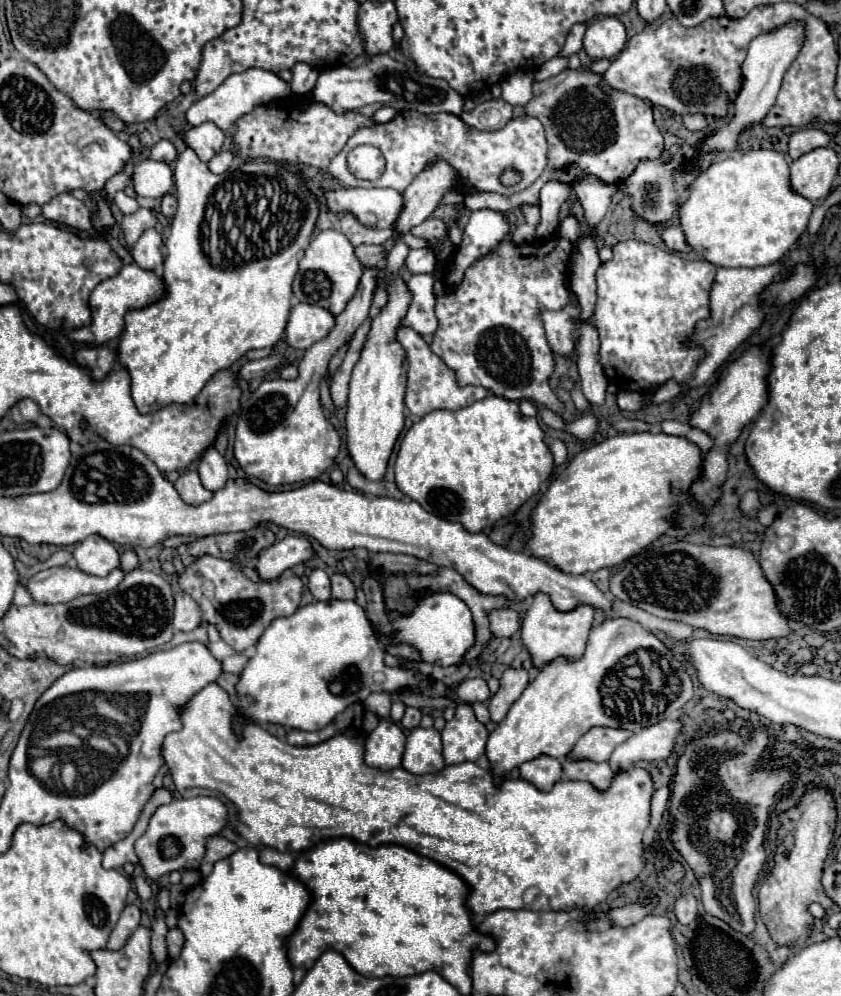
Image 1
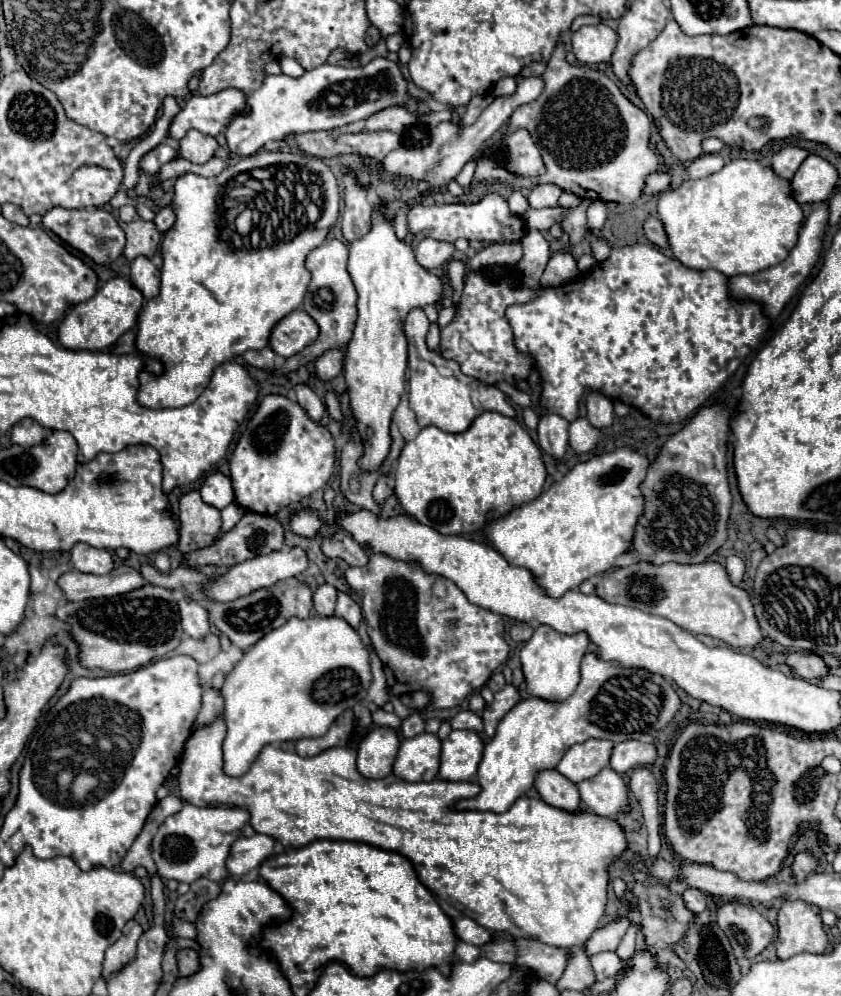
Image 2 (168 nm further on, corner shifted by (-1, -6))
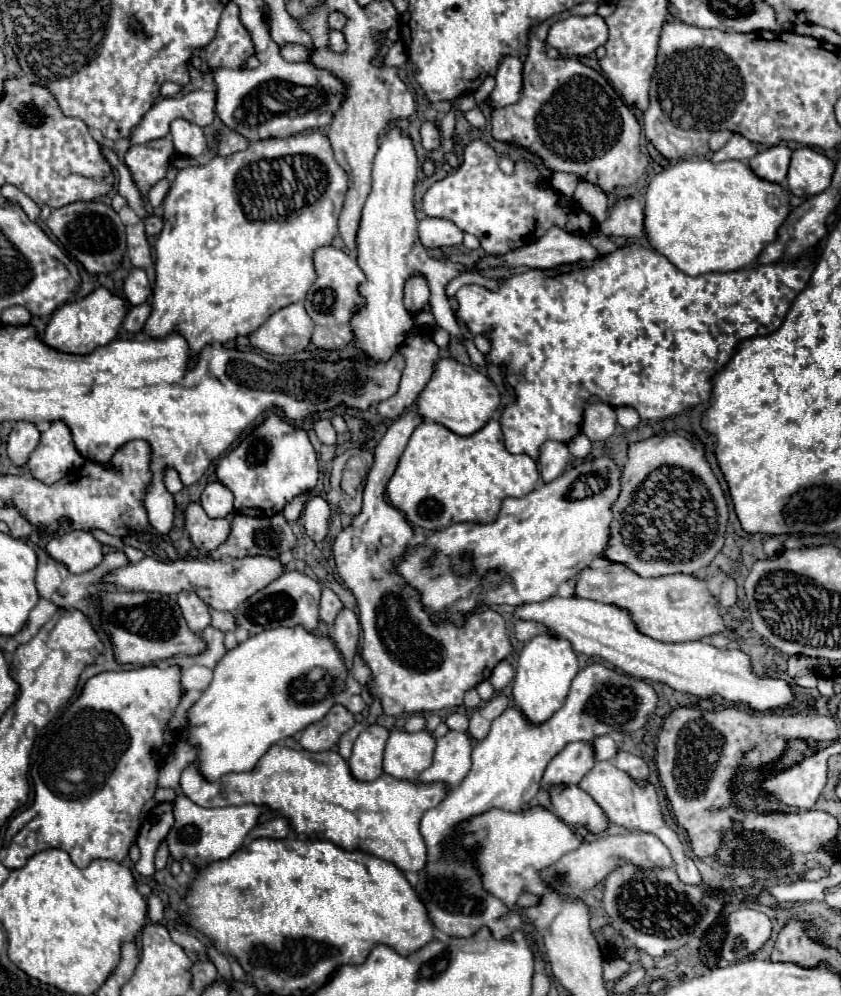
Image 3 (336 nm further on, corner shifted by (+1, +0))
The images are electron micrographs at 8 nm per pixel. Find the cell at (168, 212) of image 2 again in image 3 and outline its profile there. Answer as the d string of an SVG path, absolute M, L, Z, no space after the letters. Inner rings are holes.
M149 215L145 219L145 231L147 231L147 235L157 235L161 231L161 227L163 227L163 219L159 215Z

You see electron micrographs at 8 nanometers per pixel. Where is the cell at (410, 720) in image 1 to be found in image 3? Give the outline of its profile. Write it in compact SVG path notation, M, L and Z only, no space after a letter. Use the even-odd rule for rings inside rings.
M409 715L407 723L405 723L405 731L407 733L417 733L425 729L425 717L423 715Z

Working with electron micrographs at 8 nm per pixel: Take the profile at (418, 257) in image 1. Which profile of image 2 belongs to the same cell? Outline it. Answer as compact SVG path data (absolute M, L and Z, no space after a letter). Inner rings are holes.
M421 239L419 245L415 247L415 257L417 261L433 271L437 267L441 267L445 261L449 261L455 253L455 245L453 243L445 243L445 241L437 241L437 239Z

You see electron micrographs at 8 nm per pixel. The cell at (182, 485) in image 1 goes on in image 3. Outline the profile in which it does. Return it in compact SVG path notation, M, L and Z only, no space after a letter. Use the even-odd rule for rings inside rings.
M191 501L185 509L185 531L195 549L209 553L229 537L231 527L227 519L211 519L199 503Z

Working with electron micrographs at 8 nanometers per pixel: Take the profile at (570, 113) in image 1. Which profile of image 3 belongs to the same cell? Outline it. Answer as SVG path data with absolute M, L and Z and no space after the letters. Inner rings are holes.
M579 3L573 9L547 19L545 23L541 23L539 27L531 31L529 53L523 65L523 95L517 103L493 111L493 139L503 141L513 147L525 147L529 153L539 157L549 171L563 171L563 173L577 175L579 179L601 187L605 193L611 193L617 187L633 187L647 171L649 157L643 155L639 147L641 125L637 117L633 115L633 111L623 103L619 93L613 89L613 85L607 81L605 75L597 73L595 69L583 65L577 59L551 59L545 53L549 27L571 15L585 17L589 15L587 9L591 9L591 15L593 15L597 5Z

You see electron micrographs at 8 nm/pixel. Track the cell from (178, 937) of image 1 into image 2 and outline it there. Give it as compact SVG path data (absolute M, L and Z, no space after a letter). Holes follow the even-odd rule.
M181 949L179 955L177 955L177 961L179 961L179 973L181 973L181 977L193 975L201 967L199 953L195 949Z

